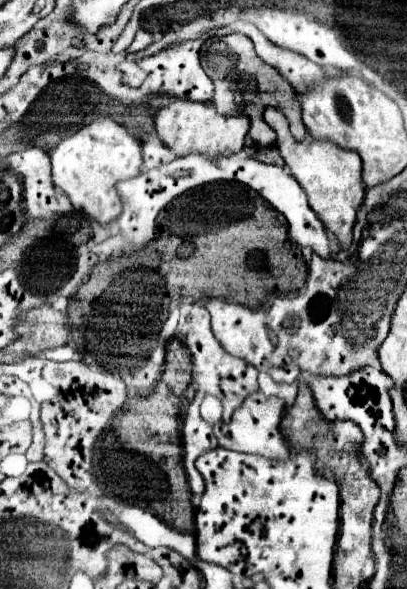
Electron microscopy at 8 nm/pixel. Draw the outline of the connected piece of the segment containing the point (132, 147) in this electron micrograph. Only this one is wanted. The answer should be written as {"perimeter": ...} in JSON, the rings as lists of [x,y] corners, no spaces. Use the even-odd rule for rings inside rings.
{"perimeter":[[[103,116],[89,126],[83,126],[73,136],[61,140],[59,146],[51,152],[51,164],[53,184],[69,196],[73,208],[85,212],[99,224],[109,224],[123,210],[123,202],[115,184],[127,178],[135,178],[141,172],[141,142],[133,138],[121,124],[109,116]]]}

